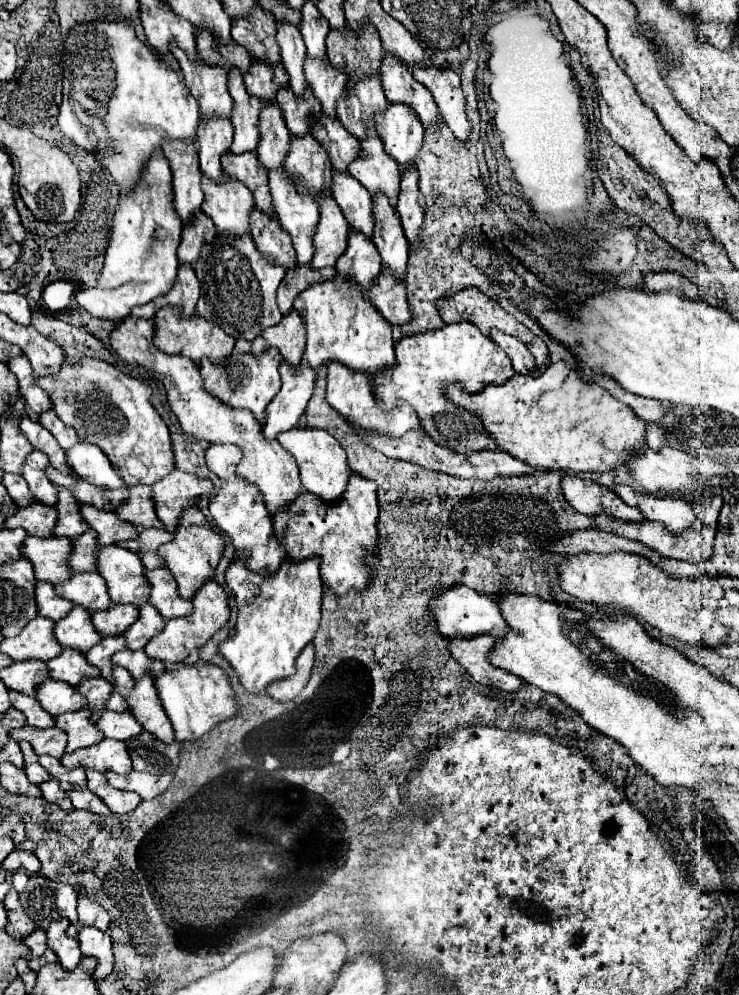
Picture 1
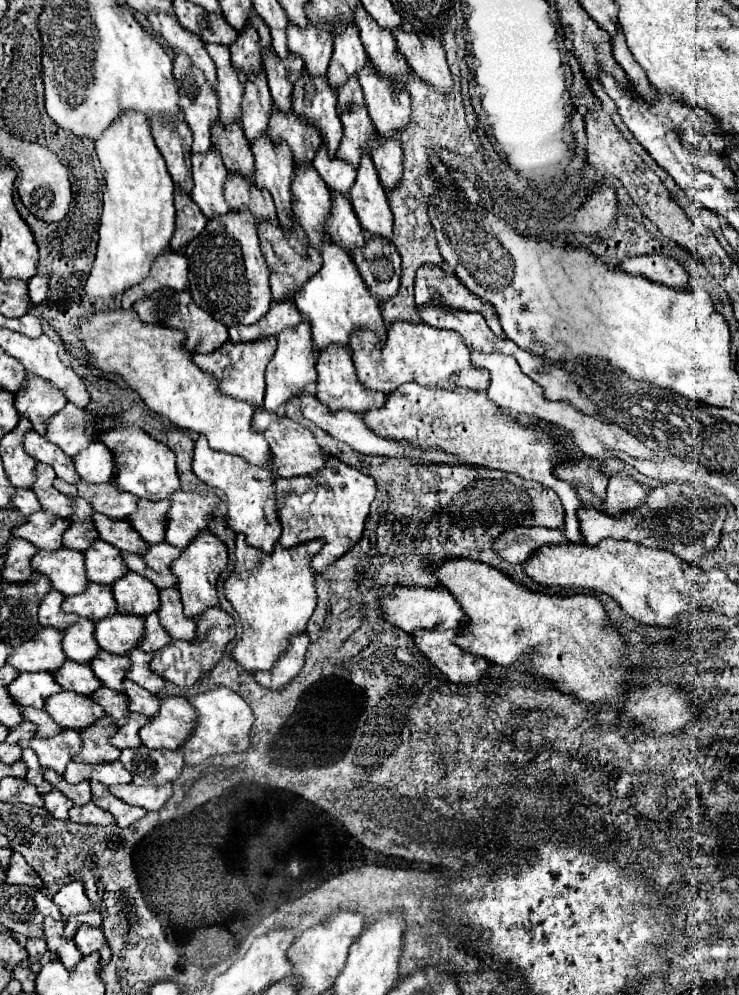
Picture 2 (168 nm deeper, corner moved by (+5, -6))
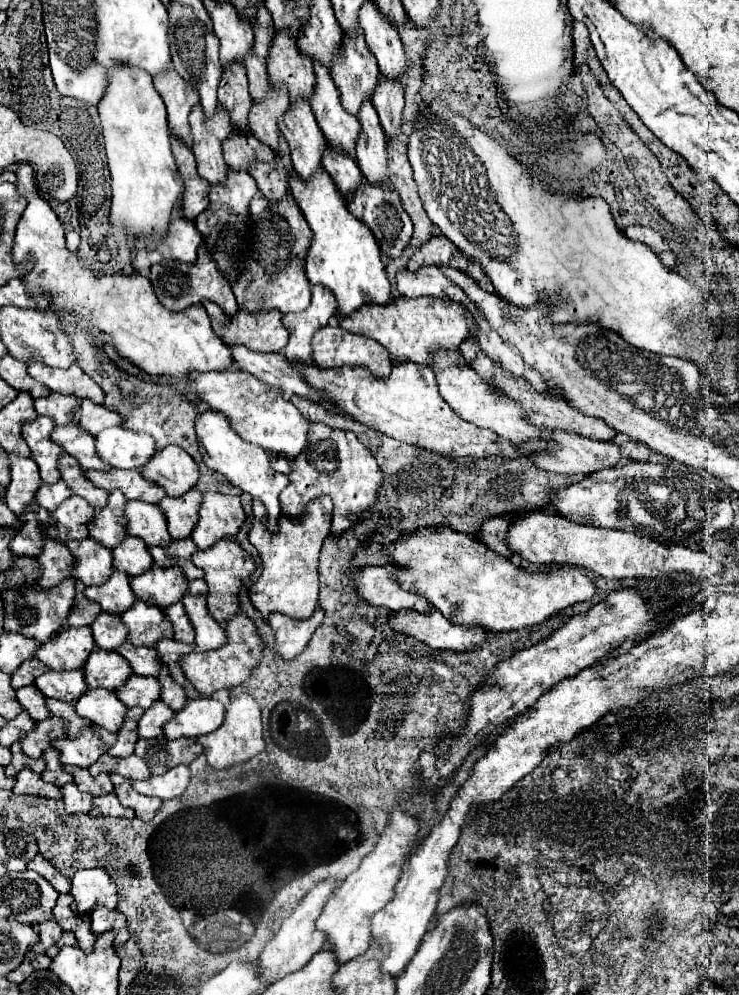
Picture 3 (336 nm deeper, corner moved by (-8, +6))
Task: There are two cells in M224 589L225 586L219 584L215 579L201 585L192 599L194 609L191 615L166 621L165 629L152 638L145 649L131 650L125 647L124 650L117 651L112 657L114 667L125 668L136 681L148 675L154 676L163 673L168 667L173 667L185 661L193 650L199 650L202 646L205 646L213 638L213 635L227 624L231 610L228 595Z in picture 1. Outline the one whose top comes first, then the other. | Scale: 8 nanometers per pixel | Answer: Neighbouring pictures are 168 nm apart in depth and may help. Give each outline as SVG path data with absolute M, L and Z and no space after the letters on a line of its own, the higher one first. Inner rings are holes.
M215 579L201 585L192 599L193 613L182 618L166 621L165 629L145 646L144 651L147 656L166 663L168 667L173 667L185 661L193 650L199 650L202 646L205 646L213 638L213 635L227 624L227 620L230 618L231 610L228 595L224 589L225 586L219 584Z
M127 647L114 654L112 664L114 667L125 668L135 681L148 675L163 673L168 668L166 663L149 658L144 649L131 650Z

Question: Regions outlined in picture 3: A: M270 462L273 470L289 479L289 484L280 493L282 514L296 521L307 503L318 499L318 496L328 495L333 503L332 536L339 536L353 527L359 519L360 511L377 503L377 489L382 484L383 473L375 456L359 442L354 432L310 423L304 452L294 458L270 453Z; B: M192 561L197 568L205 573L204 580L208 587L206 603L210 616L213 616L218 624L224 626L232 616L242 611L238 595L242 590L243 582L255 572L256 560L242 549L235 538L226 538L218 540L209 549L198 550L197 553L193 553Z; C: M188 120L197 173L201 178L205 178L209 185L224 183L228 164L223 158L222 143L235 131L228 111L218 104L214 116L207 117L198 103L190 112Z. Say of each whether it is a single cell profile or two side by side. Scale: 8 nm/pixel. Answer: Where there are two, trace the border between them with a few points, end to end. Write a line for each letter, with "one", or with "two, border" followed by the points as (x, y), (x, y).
A: one
B: one
C: one

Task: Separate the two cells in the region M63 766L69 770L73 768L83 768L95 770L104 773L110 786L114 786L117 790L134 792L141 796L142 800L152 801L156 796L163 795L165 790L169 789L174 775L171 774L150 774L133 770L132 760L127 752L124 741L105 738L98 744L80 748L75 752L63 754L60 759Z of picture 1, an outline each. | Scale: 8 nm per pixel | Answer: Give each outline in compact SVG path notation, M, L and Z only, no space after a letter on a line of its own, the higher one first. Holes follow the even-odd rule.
M105 738L93 746L63 754L60 762L69 770L80 767L102 773L114 772L120 776L128 776L133 771L132 760L124 741L110 738Z
M131 771L128 776L120 776L114 772L104 773L110 786L117 790L134 792L141 796L142 800L152 801L156 796L163 795L169 789L174 775L150 774Z

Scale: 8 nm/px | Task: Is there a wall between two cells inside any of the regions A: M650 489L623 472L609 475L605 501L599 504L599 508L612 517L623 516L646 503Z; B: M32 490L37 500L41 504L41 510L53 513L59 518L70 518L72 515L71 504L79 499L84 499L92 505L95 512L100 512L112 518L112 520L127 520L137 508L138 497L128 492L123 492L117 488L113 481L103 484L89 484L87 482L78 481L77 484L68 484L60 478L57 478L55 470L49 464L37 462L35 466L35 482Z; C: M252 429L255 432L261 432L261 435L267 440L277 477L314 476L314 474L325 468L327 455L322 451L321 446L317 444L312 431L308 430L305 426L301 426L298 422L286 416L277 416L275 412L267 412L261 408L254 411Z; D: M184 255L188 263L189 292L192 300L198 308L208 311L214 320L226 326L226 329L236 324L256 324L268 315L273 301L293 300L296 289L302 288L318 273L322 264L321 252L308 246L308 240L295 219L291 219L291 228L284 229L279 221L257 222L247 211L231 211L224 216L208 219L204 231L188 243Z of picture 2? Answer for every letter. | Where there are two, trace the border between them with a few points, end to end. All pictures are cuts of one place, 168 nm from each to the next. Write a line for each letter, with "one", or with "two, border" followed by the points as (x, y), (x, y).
A: one
B: two, border (56, 476), (52, 484), (60, 492), (75, 500)
C: one
D: two, border (257, 222), (256, 227), (260, 248), (270, 271), (268, 280), (273, 300)

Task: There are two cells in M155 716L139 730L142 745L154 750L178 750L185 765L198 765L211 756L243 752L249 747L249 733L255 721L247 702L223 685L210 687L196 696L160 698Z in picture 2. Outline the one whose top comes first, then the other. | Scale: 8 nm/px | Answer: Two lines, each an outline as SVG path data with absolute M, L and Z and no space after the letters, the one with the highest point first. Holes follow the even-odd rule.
M223 685L210 687L196 696L187 698L196 714L196 724L187 740L177 749L185 760L185 765L198 765L211 756L243 752L249 747L249 733L255 721L247 702L232 689Z
M168 696L160 698L155 716L147 719L139 730L142 745L154 750L177 750L192 733L196 714L187 698Z

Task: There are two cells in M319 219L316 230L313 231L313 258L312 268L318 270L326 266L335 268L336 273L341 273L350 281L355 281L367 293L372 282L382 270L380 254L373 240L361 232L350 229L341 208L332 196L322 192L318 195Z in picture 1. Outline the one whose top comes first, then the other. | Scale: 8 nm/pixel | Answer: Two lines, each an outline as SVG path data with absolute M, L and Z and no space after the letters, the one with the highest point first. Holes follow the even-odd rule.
M322 192L318 195L319 219L313 231L312 268L335 267L338 258L346 250L350 234L349 222L332 196Z
M350 229L346 250L335 263L336 273L355 281L367 293L382 270L380 254L373 240Z

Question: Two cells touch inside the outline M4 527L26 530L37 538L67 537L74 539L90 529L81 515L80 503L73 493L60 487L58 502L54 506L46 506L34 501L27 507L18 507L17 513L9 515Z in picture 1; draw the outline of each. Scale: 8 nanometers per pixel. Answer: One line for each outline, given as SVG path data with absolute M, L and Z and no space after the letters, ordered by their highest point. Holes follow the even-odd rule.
M60 487L58 502L55 506L58 519L54 528L55 537L67 537L74 539L90 529L81 515L80 503L73 493Z
M34 501L27 507L18 507L16 514L5 519L4 527L21 528L37 538L50 538L54 535L57 519L58 513L54 506Z

